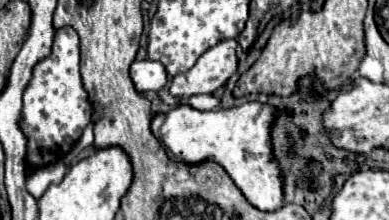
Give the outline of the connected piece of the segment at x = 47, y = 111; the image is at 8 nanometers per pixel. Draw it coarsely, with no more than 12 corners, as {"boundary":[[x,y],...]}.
{"boundary":[[55,32],[23,94],[31,166],[59,162],[93,108],[79,36]]}

